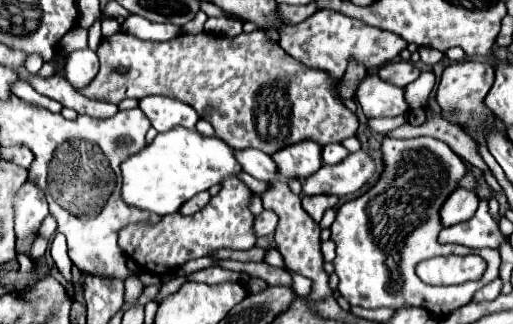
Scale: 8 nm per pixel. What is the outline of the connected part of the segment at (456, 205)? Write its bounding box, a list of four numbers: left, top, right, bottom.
[439,188,479,226]

